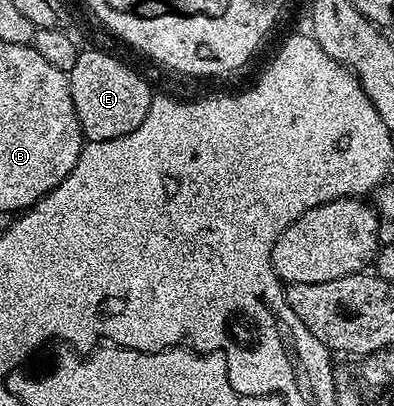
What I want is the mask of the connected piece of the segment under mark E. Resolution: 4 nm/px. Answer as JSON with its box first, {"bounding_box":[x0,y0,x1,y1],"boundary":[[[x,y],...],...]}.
{"bounding_box":[68,49,154,141],"boundary":[[[100,49],[77,52],[68,82],[74,111],[80,120],[80,131],[88,141],[118,139],[137,129],[142,119],[146,119],[154,96],[154,90],[130,66]]]}

